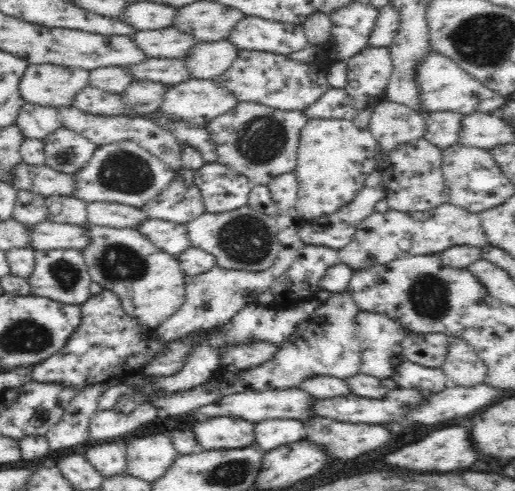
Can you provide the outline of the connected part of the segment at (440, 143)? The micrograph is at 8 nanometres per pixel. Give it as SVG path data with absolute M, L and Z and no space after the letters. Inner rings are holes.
M435 112L426 114L427 126L423 132L423 138L439 149L447 149L448 146L458 142L464 114L457 112Z

